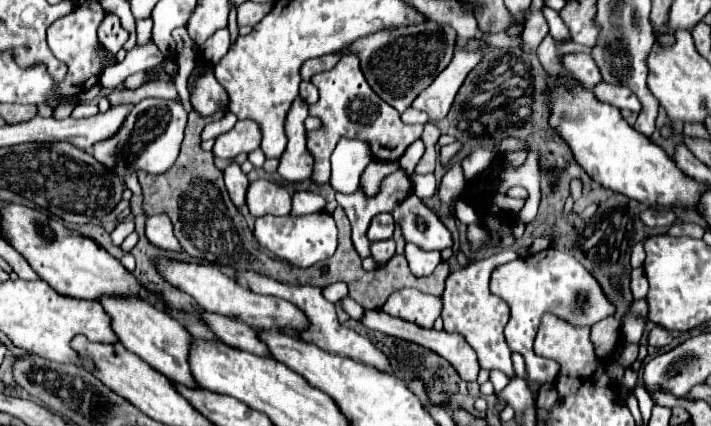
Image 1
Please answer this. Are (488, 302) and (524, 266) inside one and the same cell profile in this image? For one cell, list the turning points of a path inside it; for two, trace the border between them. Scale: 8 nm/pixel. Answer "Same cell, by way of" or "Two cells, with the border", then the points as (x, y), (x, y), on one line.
Two cells, with the border (508, 322), (511, 315), (510, 306), (501, 297), (498, 297), (497, 294), (492, 293), (490, 281), (492, 273), (500, 265), (509, 263), (519, 256)

